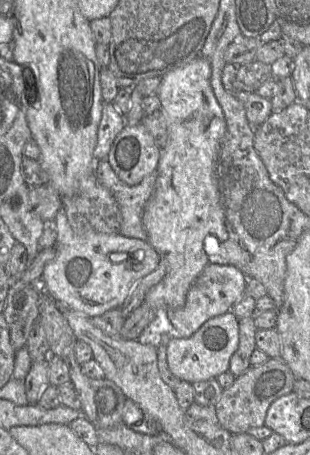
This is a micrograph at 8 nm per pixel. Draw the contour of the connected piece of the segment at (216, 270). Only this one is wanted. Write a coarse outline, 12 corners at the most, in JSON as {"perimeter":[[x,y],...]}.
{"perimeter":[[209,263],[184,307],[167,309],[175,338],[231,311],[245,293],[238,268]]}

